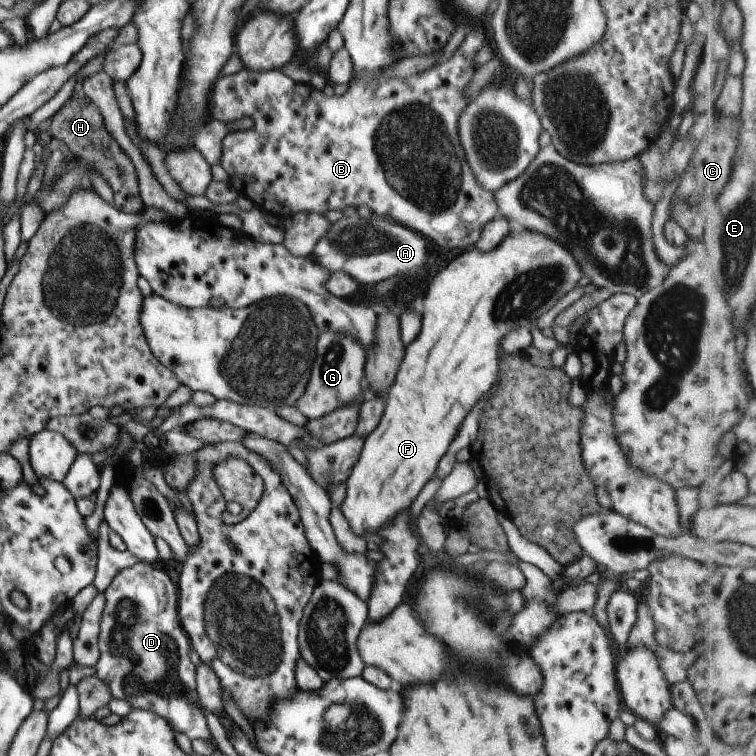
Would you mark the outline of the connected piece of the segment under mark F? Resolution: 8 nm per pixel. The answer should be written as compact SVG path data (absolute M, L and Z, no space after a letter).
M513 229L490 252L462 251L428 286L424 300L424 318L418 338L406 348L406 356L398 370L398 376L388 392L388 402L378 428L366 438L358 464L354 466L346 482L346 498L340 504L352 532L364 536L366 532L378 532L392 522L398 514L410 508L424 484L434 474L440 458L446 454L454 434L466 414L486 394L492 392L499 380L501 343L510 330L530 328L542 314L572 292L581 280L582 270L562 242L538 234L532 230Z

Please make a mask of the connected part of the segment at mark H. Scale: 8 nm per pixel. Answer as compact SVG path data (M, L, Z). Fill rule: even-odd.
M84 93L71 95L61 108L62 110L58 110L50 122L52 138L64 142L72 153L82 160L86 160L93 170L103 176L114 194L114 208L126 211L128 214L144 209L145 204L139 195L134 165L130 158L124 154L120 145L109 135L100 110L84 96Z

